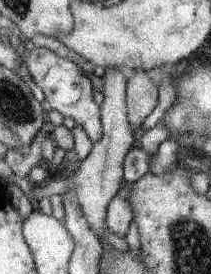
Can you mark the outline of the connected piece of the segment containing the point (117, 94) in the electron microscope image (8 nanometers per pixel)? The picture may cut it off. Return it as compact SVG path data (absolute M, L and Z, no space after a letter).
M118 68L107 69L103 77L104 102L100 106L103 137L93 144L91 152L81 162L77 171L67 179L48 179L47 183L41 186L32 184L32 198L38 201L44 197L50 198L54 195L63 195L66 191L71 190L77 196L89 225L100 237L104 253L113 248L109 245L107 239L103 237L103 227L106 227L106 209L111 199L118 193L122 193L121 188L124 183L123 162L125 156L137 141L137 136L134 135L134 131L128 122L126 108L127 76L125 70L119 70Z

